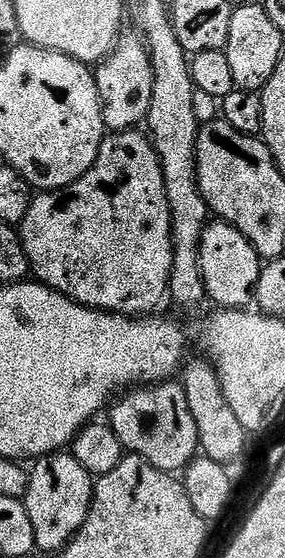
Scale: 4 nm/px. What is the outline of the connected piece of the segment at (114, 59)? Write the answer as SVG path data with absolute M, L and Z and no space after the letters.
M122 36L109 56L96 66L95 76L99 87L99 99L106 130L124 131L137 129L148 118L151 107L153 68L144 40L140 36Z

